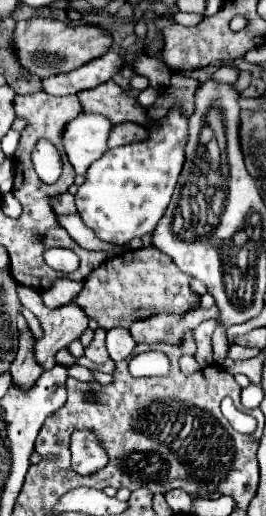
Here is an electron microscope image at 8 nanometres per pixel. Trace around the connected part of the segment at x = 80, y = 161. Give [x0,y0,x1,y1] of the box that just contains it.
[63,112,113,174]

